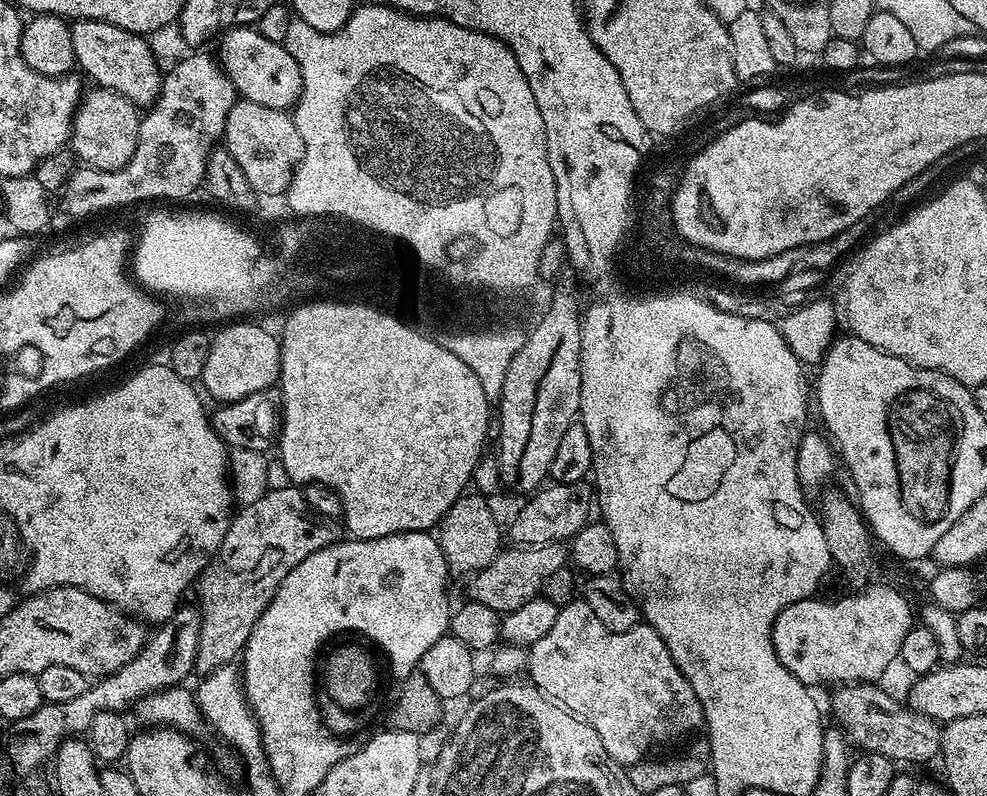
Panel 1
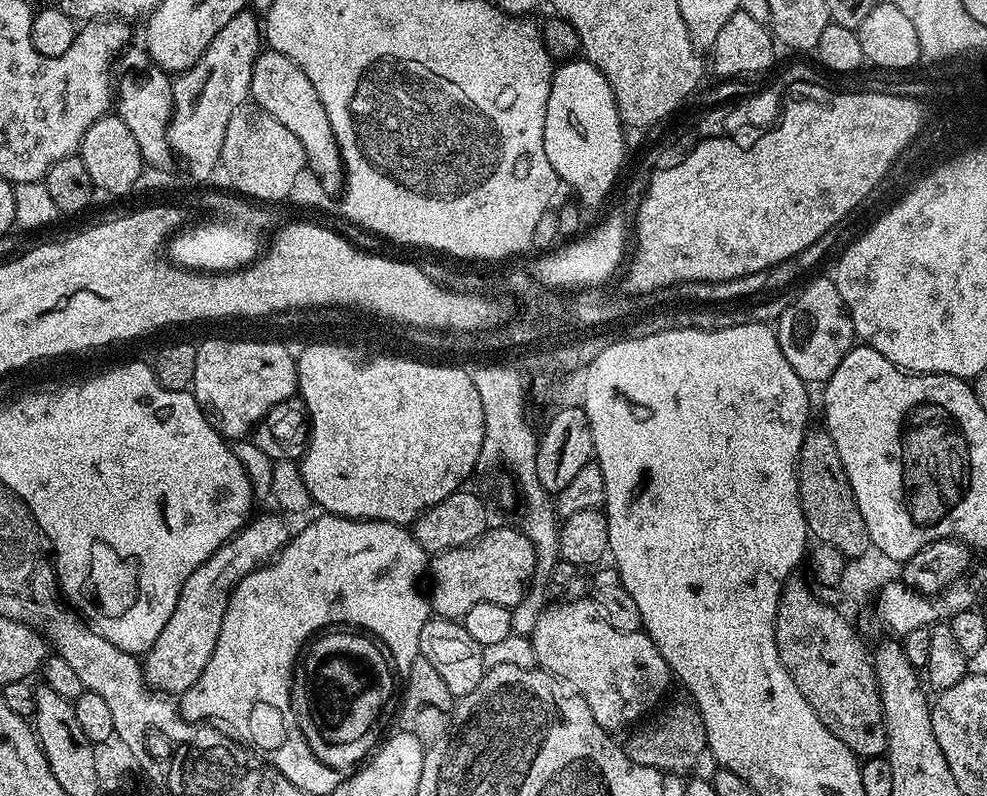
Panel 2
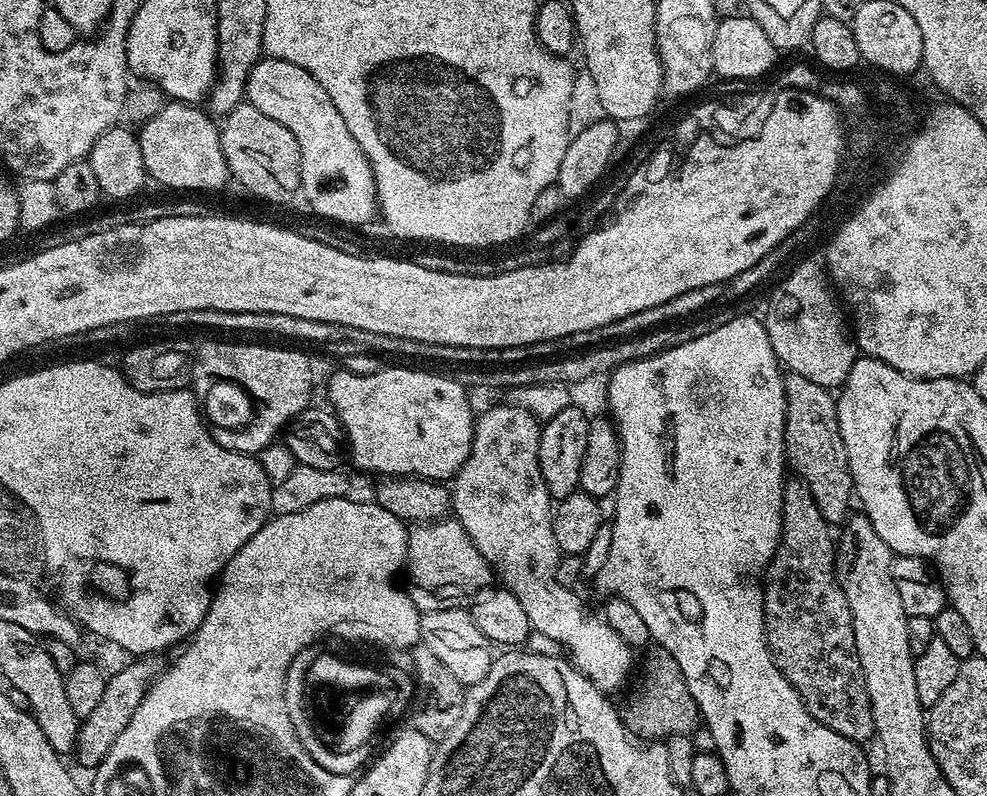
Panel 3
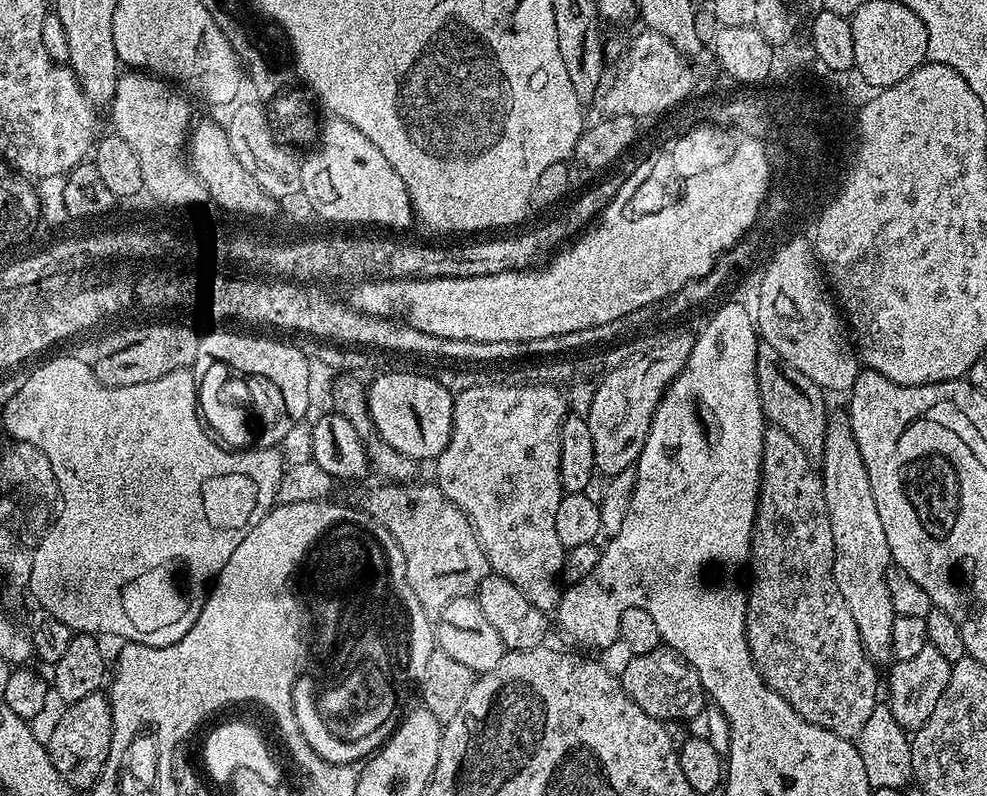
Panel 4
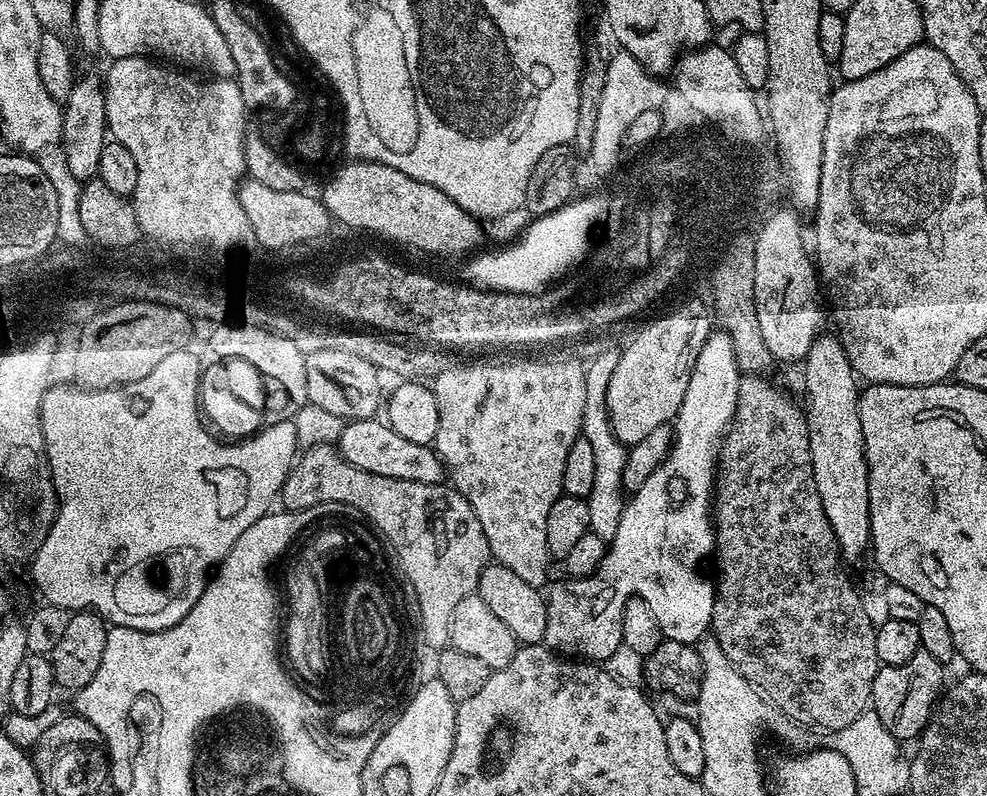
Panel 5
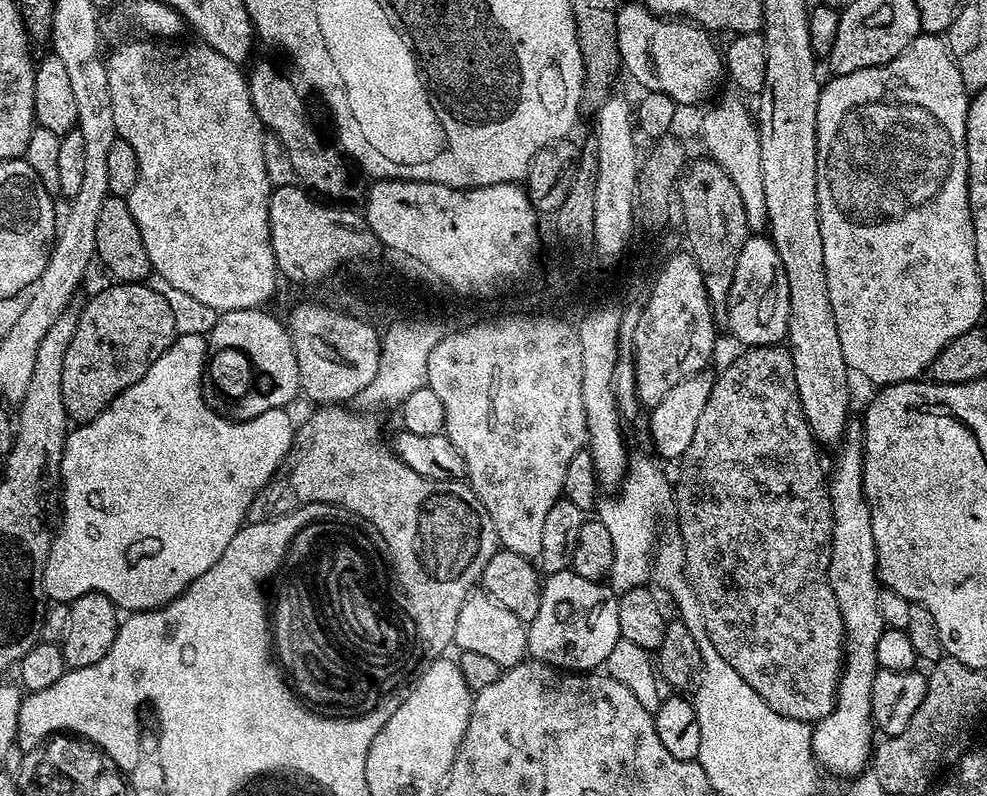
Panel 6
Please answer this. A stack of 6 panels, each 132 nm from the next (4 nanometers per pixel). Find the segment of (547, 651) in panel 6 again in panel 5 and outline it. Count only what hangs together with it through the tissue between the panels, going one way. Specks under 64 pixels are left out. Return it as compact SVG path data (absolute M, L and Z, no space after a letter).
M723 330L713 331L708 337L708 341L702 346L702 354L698 354L698 362L694 366L694 370L690 374L690 386L686 386L686 398L682 402L682 406L678 410L674 421L674 439L672 449L668 451L662 463L654 470L654 474L650 474L650 478L646 478L646 483L642 485L642 490L631 493L630 499L625 503L622 510L622 518L618 522L618 534L614 534L614 538L608 544L608 553L602 558L602 562L598 566L598 570L594 574L590 574L586 578L564 578L561 584L553 583L551 585L552 593L547 593L548 609L546 610L546 634L543 643L551 648L557 654L563 654L568 658L583 658L588 662L596 662L601 658L609 656L616 649L618 642L622 641L622 614L624 607L629 598L637 595L638 588L636 584L656 584L656 600L654 599L654 607L656 617L658 618L658 626L664 634L665 640L673 640L674 642L682 642L683 644L695 645L712 627L712 615L714 614L714 602L716 601L716 589L711 579L704 580L704 576L700 573L700 563L704 559L713 555L716 547L716 533L714 531L714 485L718 475L718 461L720 459L720 446L724 443L724 435L729 430L732 420L736 416L736 407L738 406L738 390L740 389L740 381L742 373L738 362L734 356L732 343L730 338Z

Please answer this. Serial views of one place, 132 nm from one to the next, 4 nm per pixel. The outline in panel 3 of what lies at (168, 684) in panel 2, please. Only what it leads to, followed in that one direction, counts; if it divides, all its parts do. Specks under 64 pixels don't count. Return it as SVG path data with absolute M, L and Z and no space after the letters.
M133 659L124 670L111 674L105 679L102 698L99 699L98 706L89 716L81 719L80 729L76 731L74 757L76 756L77 762L82 767L95 770L102 762L102 758L106 758L106 754L110 754L110 746L114 746L114 742L120 736L123 737L127 729L126 722L132 721L134 710L138 710L142 698L158 675L158 667L156 668L156 664L152 660L155 659Z

